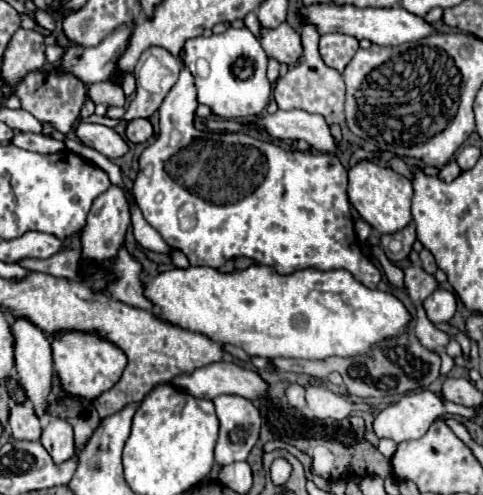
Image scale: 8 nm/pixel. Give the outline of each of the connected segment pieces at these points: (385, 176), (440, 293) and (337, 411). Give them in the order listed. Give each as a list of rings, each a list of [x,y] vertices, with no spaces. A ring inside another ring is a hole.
[[[362,160],[348,170],[348,198],[350,204],[360,212],[360,216],[380,234],[400,232],[412,220],[412,182],[390,168],[378,166],[376,162]]]
[[[436,290],[432,296],[428,296],[424,300],[422,306],[424,306],[426,314],[428,314],[428,320],[434,322],[434,324],[440,324],[440,322],[448,322],[454,316],[456,298],[448,290]]]
[[[306,388],[306,400],[310,410],[316,414],[316,418],[332,418],[332,420],[342,420],[346,418],[352,410],[354,404],[326,388]]]

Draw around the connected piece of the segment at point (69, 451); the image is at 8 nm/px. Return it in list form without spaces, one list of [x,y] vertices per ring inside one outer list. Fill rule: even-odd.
[[[50,420],[46,428],[42,430],[40,438],[42,446],[48,450],[52,460],[56,464],[66,462],[74,454],[74,436],[72,436],[72,426],[66,420]]]

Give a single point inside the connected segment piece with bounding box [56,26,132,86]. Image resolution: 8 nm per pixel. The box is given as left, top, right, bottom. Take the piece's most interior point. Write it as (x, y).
(91, 65)

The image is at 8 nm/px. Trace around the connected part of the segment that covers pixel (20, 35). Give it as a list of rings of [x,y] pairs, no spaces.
[[[24,28],[16,30],[12,42],[8,42],[8,50],[4,50],[4,82],[20,82],[20,78],[24,78],[28,70],[40,70],[40,68],[46,68],[42,34]]]

